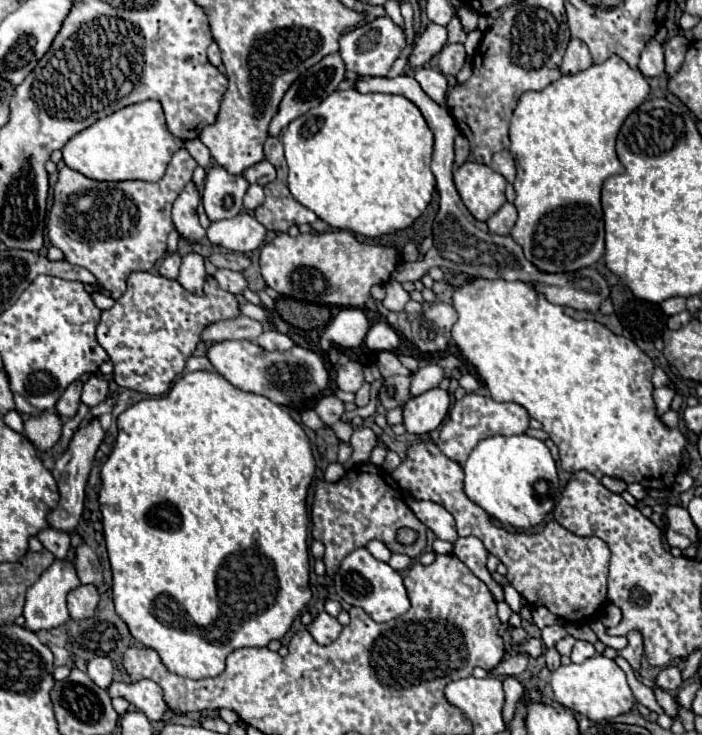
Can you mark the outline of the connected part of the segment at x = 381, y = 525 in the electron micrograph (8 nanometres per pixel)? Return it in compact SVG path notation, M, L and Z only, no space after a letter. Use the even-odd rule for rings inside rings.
M371 463L355 465L347 471L347 475L337 483L319 481L315 489L315 499L311 507L311 535L313 539L319 539L325 545L326 571L334 575L339 569L341 559L349 555L349 551L363 547L365 537L367 539L381 539L393 553L407 553L411 558L420 556L427 544L428 528L409 511L409 507L399 497L399 487L395 479L383 469L375 467ZM409 527L419 537L411 545L403 545L397 541L397 531Z

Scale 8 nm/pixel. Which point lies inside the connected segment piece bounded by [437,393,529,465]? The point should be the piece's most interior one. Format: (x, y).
(474, 417)

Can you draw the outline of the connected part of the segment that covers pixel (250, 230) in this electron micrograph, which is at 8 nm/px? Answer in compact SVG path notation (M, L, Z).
M239 213L233 219L211 223L207 237L211 243L221 245L235 253L249 253L265 243L267 229L249 213Z

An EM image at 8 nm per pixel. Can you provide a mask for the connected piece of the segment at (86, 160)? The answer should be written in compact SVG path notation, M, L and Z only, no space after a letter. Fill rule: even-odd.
M157 101L135 103L115 111L91 127L77 133L63 147L63 161L69 169L95 181L159 181L171 161L173 151L181 147L183 141L167 131L161 105Z

